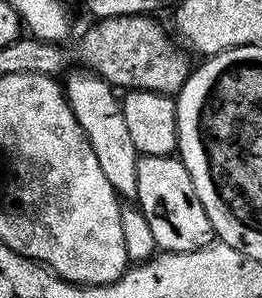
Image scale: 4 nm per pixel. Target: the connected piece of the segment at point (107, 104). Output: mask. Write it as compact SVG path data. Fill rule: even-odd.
M77 69L77 72L69 80L64 80L63 90L65 100L75 113L75 121L79 121L87 141L91 141L91 149L95 149L95 158L99 160L99 166L107 176L107 181L111 181L111 185L122 200L136 200L139 156L135 149L135 141L131 141L131 132L127 129L127 121L123 117L118 92L105 80L100 79L98 75L85 69Z

